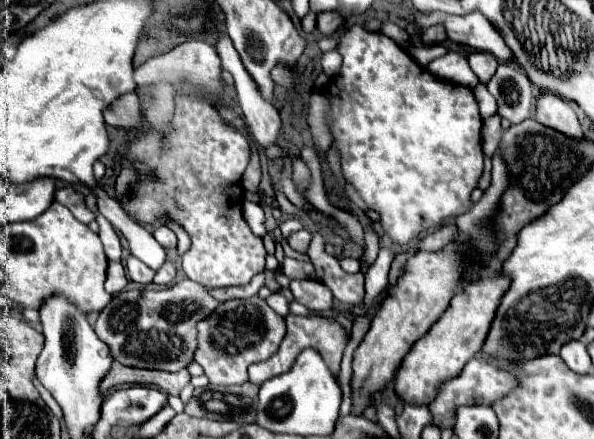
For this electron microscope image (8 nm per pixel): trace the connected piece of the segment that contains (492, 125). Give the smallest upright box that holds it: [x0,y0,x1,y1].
[482,115,502,157]

